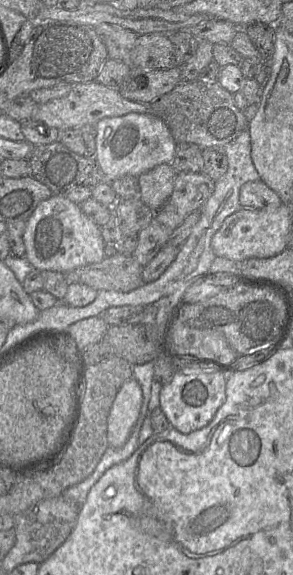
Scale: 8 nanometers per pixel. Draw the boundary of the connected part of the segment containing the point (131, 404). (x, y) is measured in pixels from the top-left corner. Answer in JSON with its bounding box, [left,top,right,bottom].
[108,377,142,448]

